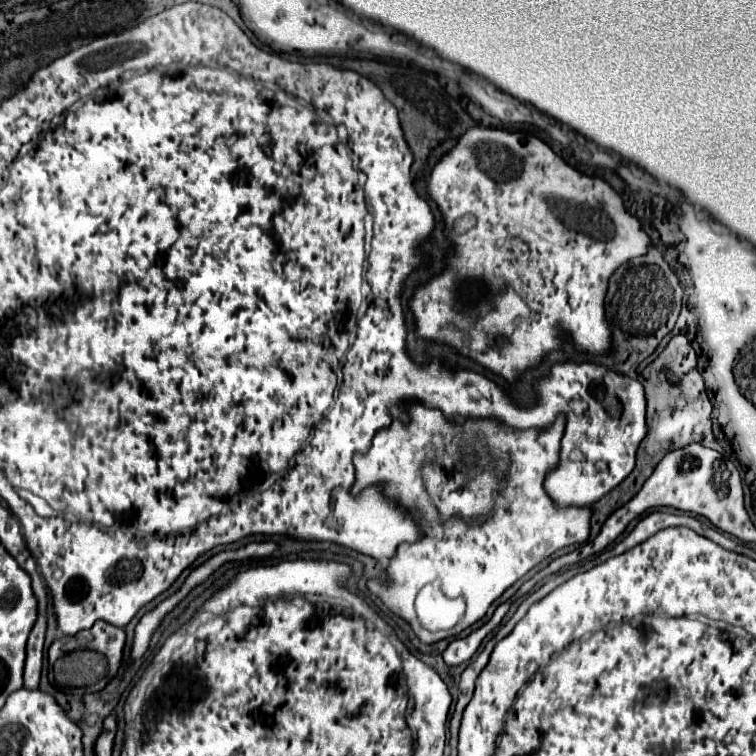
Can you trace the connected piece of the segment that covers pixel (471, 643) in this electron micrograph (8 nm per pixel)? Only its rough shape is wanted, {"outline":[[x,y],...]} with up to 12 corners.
{"outline":[[499,605],[483,627],[451,641],[443,651],[447,665],[469,661],[509,611]]}

